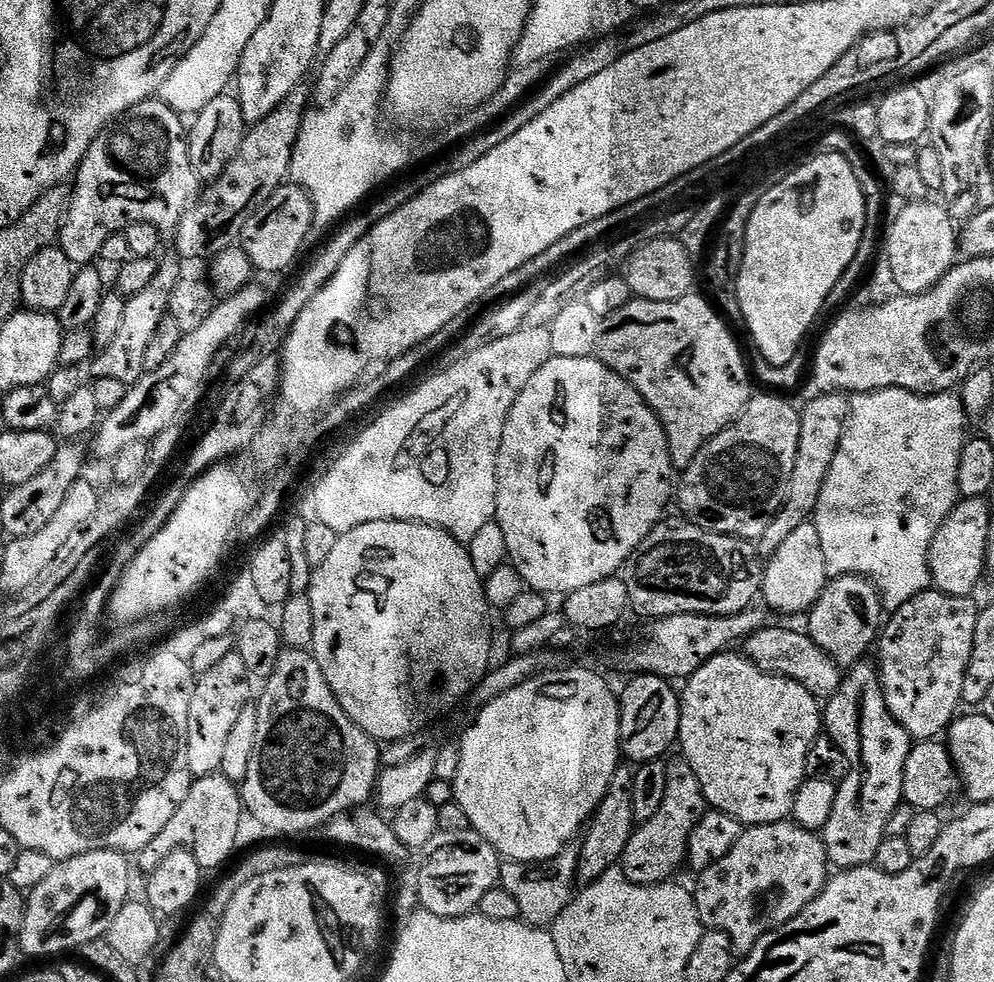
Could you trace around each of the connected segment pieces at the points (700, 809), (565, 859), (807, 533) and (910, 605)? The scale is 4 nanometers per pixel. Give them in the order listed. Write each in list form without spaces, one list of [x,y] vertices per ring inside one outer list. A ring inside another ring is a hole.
[[[683,758],[671,760],[667,761],[668,769],[664,772],[664,801],[661,802],[660,809],[632,833],[618,865],[626,878],[635,884],[662,884],[671,881],[675,877],[672,875],[680,867],[685,867],[690,836],[706,811],[702,782],[698,782],[698,774],[694,774],[690,762]]]
[[[569,846],[554,858],[544,860],[541,864],[527,864],[517,860],[501,863],[498,884],[514,897],[514,902],[518,902],[520,915],[525,924],[548,926],[572,901],[578,888],[579,871],[580,857],[577,849]]]
[[[812,522],[803,524],[790,534],[790,538],[786,538],[786,542],[782,542],[782,546],[778,546],[776,553],[767,561],[762,572],[763,603],[773,613],[781,612],[784,616],[807,613],[824,593],[829,579],[826,558],[822,558],[822,538],[818,538],[816,525]]]
[[[929,590],[918,594],[914,598],[910,598],[910,602],[906,602],[906,606],[902,606],[896,612],[891,613],[887,617],[886,623],[883,625],[882,631],[878,637],[878,652],[880,648],[880,664],[878,663],[878,685],[879,691],[886,698],[886,706],[890,706],[890,714],[894,714],[894,718],[902,725],[906,731],[912,735],[913,741],[934,740],[943,737],[947,733],[953,720],[957,719],[958,711],[956,707],[961,707],[962,701],[962,682],[966,678],[966,670],[970,662],[970,654],[974,650],[976,643],[974,642],[974,630],[976,629],[976,618],[978,615],[977,605],[972,605],[973,601],[967,596],[948,596],[944,592]]]

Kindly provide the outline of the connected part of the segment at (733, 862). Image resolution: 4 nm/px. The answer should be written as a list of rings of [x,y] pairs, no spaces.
[[[780,820],[777,824],[754,824],[741,831],[738,842],[722,862],[714,862],[699,873],[700,885],[694,888],[696,909],[705,929],[724,932],[732,939],[737,953],[746,954],[770,930],[781,928],[790,918],[797,916],[827,886],[830,879],[830,865],[824,840],[819,835],[795,822]]]

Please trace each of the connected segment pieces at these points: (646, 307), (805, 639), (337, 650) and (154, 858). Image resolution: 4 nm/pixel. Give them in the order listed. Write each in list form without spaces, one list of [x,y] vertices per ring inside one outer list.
[[[697,294],[674,302],[650,302],[633,298],[622,310],[603,317],[596,343],[596,356],[635,390],[652,408],[668,439],[673,469],[683,470],[694,462],[698,450],[719,432],[731,428],[744,412],[754,389],[748,385],[748,368],[724,320]]]
[[[769,626],[750,634],[747,640],[743,641],[742,652],[762,671],[775,676],[785,676],[798,682],[798,686],[806,686],[806,690],[810,690],[810,694],[821,702],[827,702],[840,689],[840,665],[833,662],[830,654],[822,650],[822,646],[812,641],[807,631],[795,632],[792,628]]]
[[[379,520],[366,522],[354,530],[337,535],[334,551],[326,558],[326,562],[322,562],[313,571],[307,595],[310,606],[314,606],[314,638],[310,651],[316,657],[334,698],[340,703],[340,709],[377,742],[391,742],[423,733],[426,729],[424,727],[431,720],[450,711],[459,700],[467,701],[476,685],[490,671],[493,663],[492,632],[488,629],[490,609],[484,593],[483,579],[478,570],[474,570],[474,562],[470,562],[467,547],[435,524],[420,524],[416,520]]]
[[[219,774],[195,777],[170,822],[166,822],[166,826],[150,838],[148,845],[140,849],[141,866],[145,873],[151,874],[170,853],[179,850],[191,852],[204,870],[226,863],[237,851],[234,838],[237,837],[239,819],[245,812],[241,789],[233,781]]]

